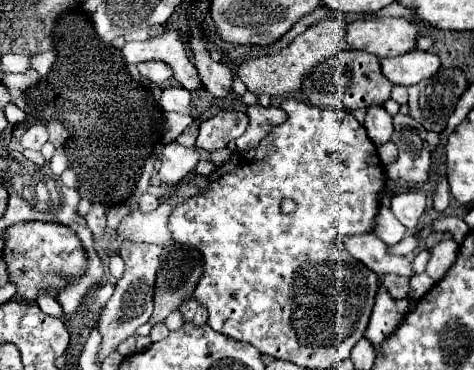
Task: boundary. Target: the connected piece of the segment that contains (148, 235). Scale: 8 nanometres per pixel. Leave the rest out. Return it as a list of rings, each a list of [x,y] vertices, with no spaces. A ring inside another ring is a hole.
[[[162,200],[154,212],[144,214],[138,210],[138,212],[128,214],[116,230],[116,238],[112,240],[112,250],[118,252],[122,238],[132,238],[138,242],[154,242],[160,246],[172,244],[170,232],[166,228],[166,222],[172,210],[168,204],[170,204],[168,200]]]

